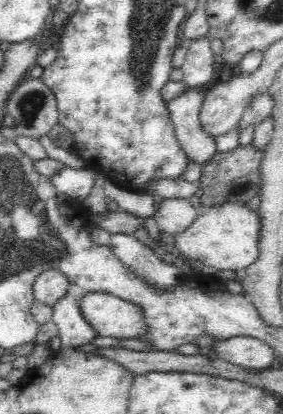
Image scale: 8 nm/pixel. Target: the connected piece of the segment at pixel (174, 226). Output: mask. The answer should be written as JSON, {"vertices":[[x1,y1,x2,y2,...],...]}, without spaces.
{"vertices":[[160,199,157,201,155,220,159,230,170,236,178,235,187,230,187,227,198,217,196,208,189,199]]}

